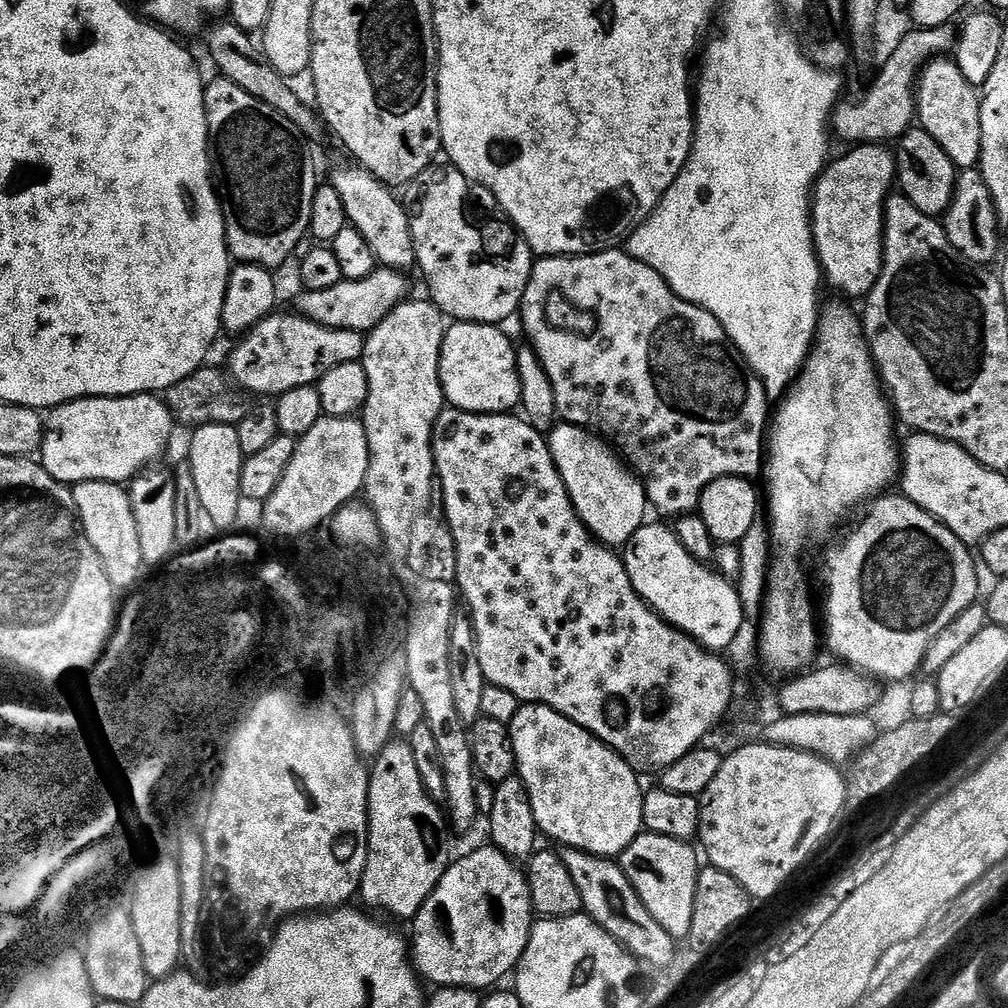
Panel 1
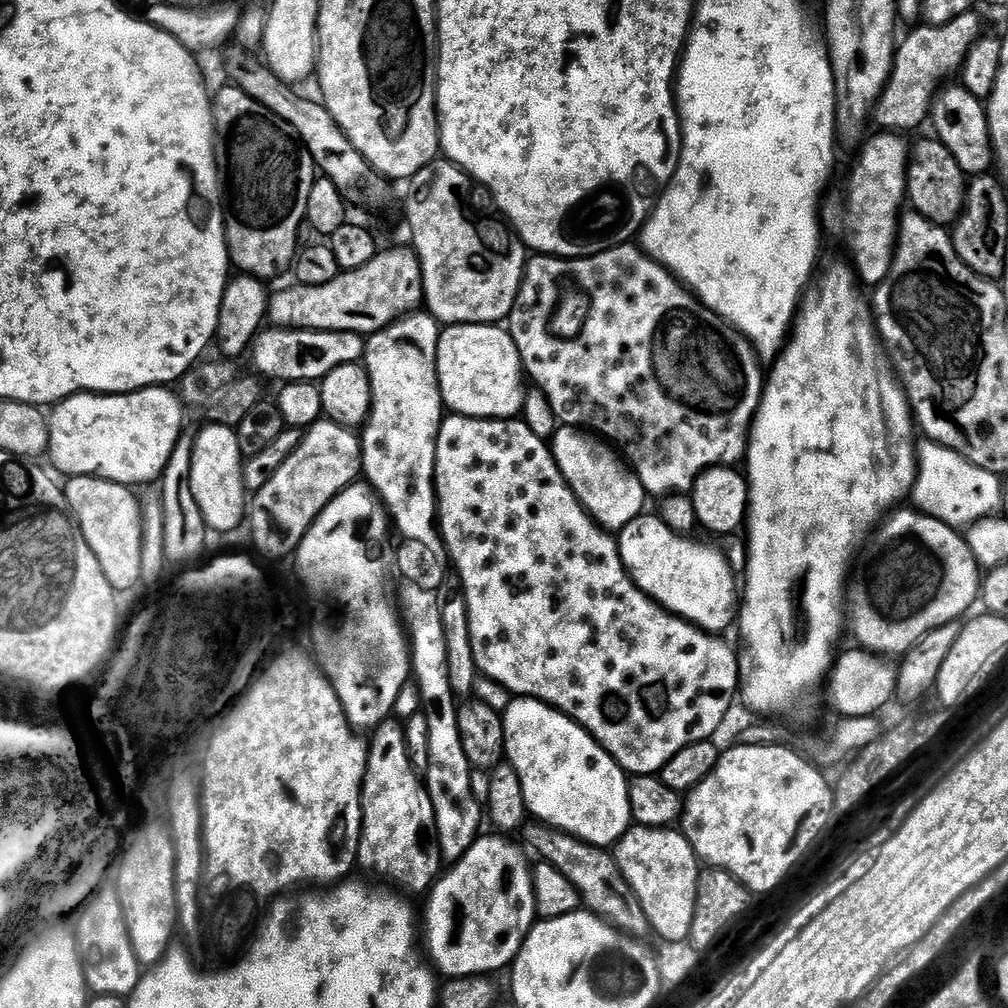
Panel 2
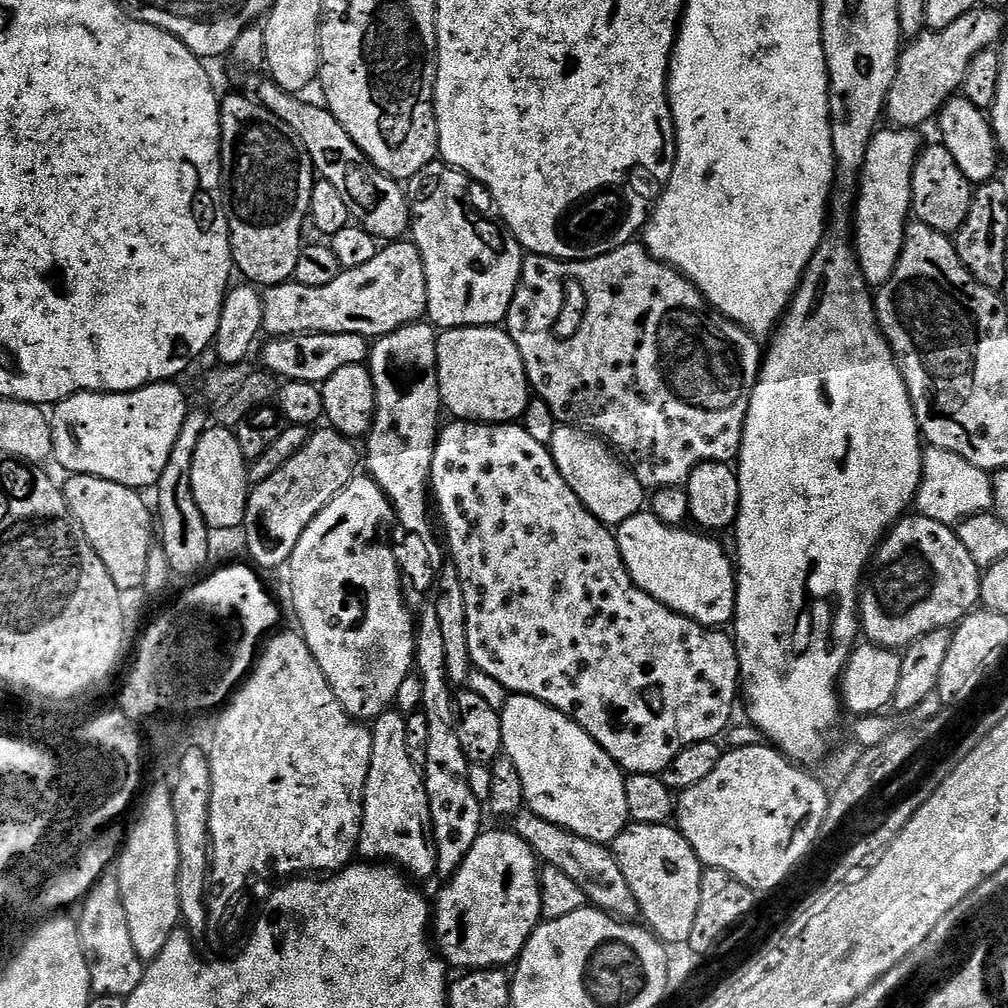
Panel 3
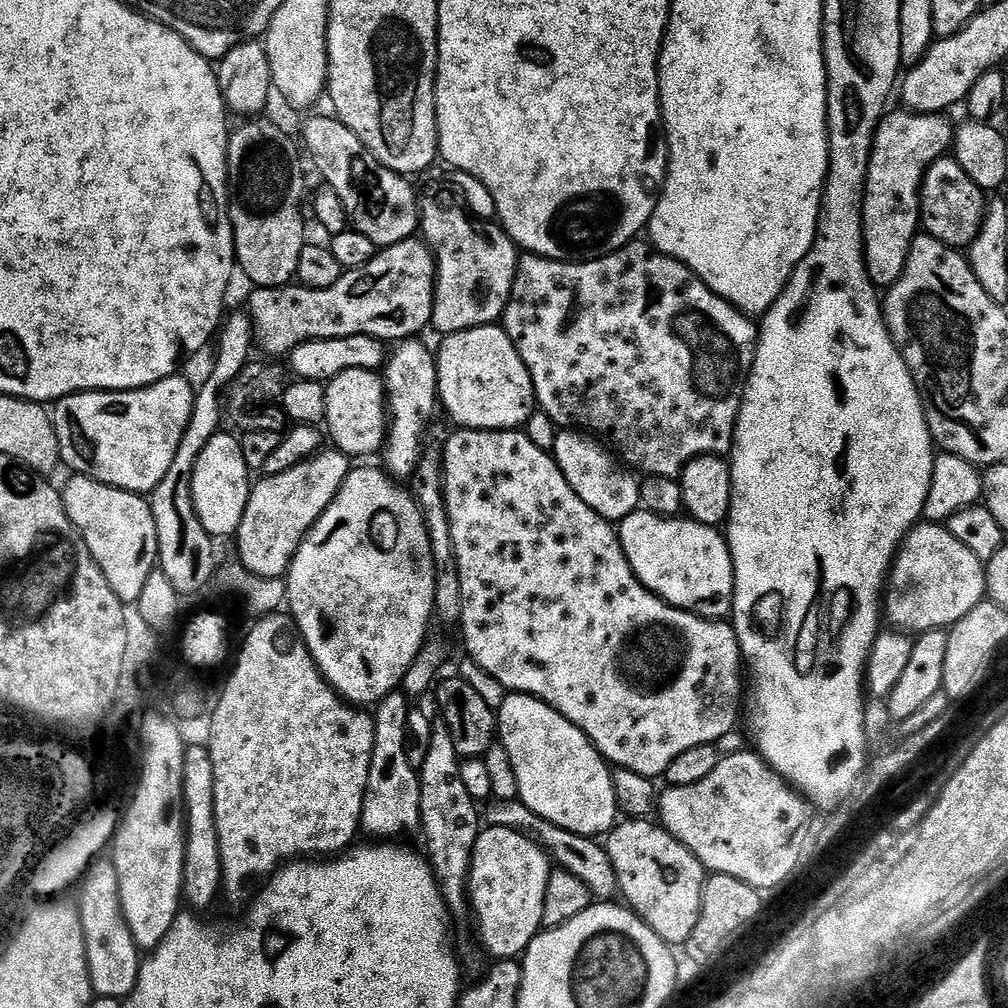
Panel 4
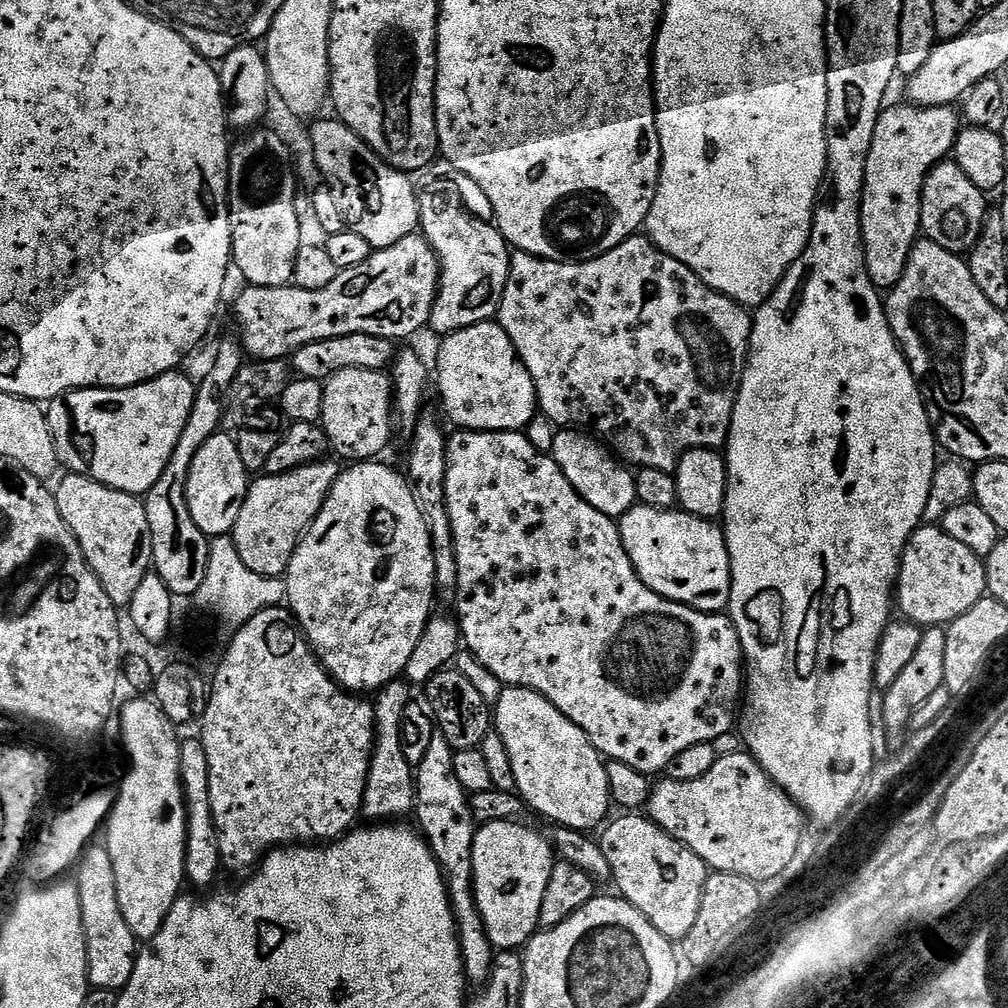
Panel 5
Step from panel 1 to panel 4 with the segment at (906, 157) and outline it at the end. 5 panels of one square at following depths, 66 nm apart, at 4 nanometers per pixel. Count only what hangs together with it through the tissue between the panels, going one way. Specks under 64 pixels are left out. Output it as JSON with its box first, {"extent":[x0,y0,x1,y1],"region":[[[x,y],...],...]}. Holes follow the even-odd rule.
{"extent":[920,155,985,250],"region":[[[951,155],[933,160],[920,182],[920,223],[923,231],[951,248],[960,250],[972,243],[984,221],[985,193],[962,170]]]}

